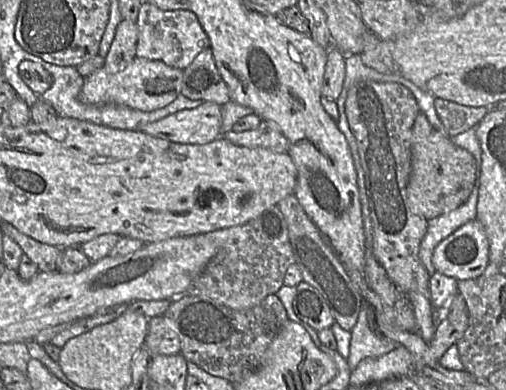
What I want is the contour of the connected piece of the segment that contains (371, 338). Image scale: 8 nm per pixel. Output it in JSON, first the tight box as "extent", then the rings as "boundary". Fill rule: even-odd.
{"extent":[347,300,401,371],"boundary":[[[362,300],[357,323],[351,331],[350,354],[347,358],[350,370],[353,371],[364,358],[385,355],[397,346],[401,345],[375,330],[374,311]]]}

